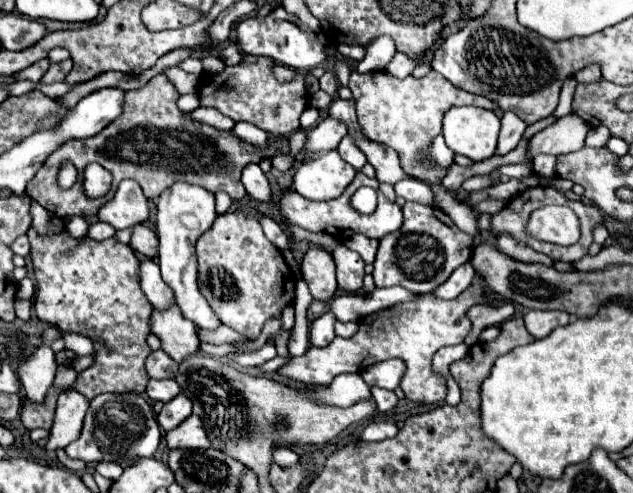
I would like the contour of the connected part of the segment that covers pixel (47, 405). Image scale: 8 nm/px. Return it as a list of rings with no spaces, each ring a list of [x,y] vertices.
[[[51,386],[45,400],[41,404],[37,402],[31,402],[29,398],[23,398],[23,406],[21,406],[21,422],[27,430],[33,430],[33,428],[45,428],[49,430],[51,424],[53,424],[53,416],[55,416],[55,404],[57,404],[57,398],[59,394],[63,392],[65,388],[55,388]]]

